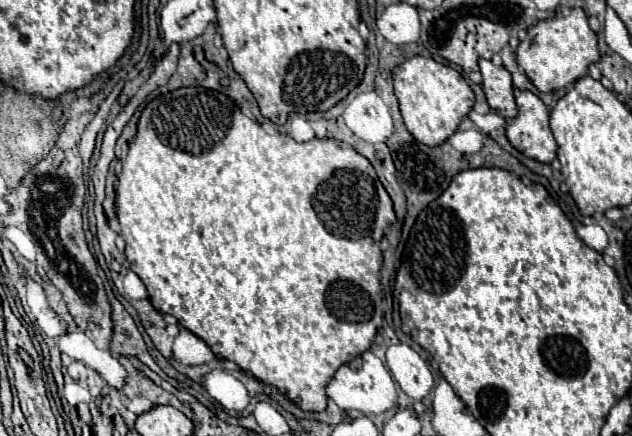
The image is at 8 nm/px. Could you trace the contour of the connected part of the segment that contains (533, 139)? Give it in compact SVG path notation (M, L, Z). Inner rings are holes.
M530 91L516 93L518 115L508 121L506 137L510 145L522 155L540 163L552 163L556 159L556 141L548 127L548 107Z

